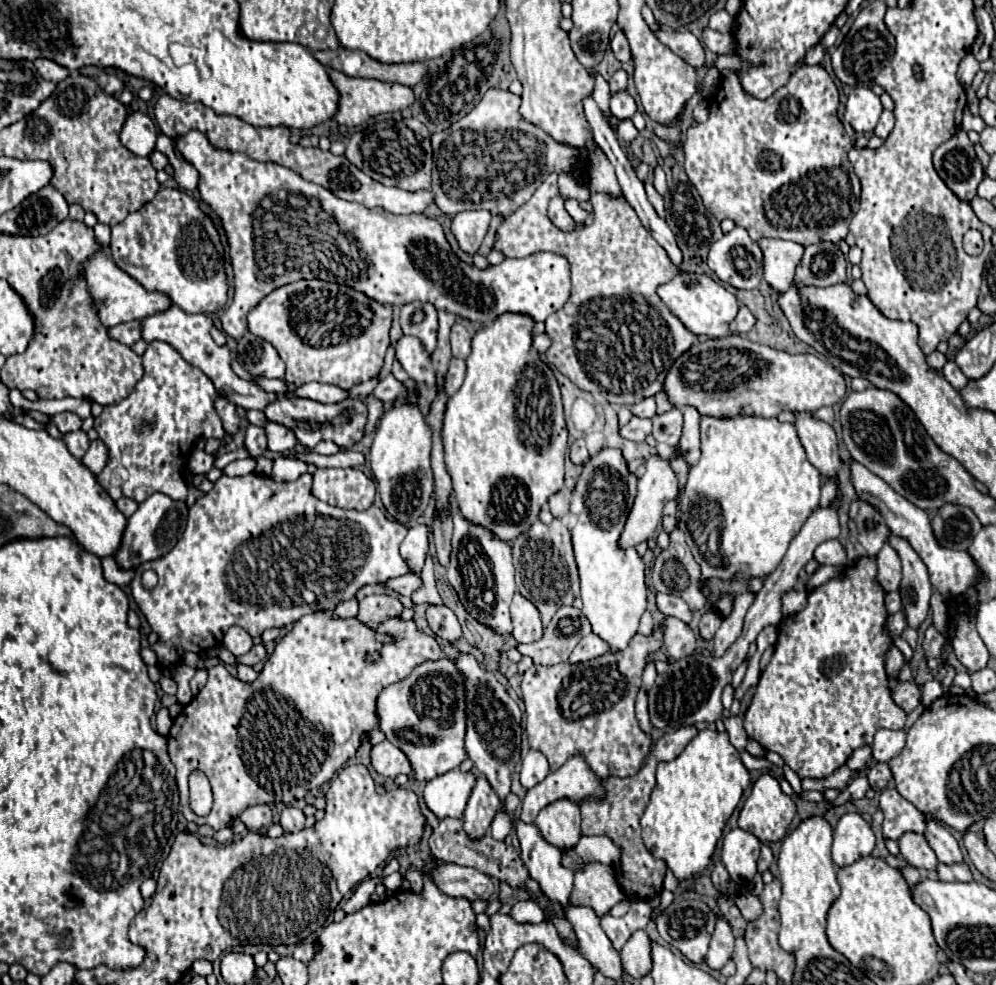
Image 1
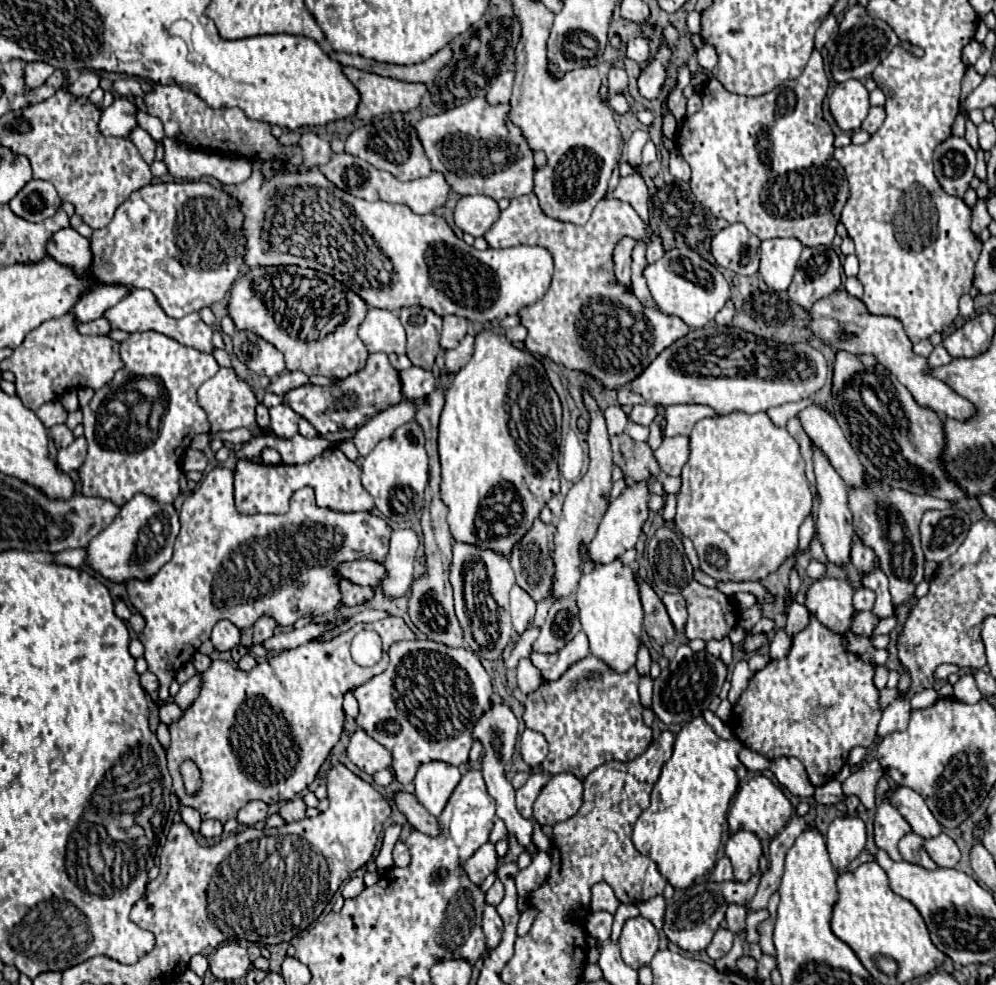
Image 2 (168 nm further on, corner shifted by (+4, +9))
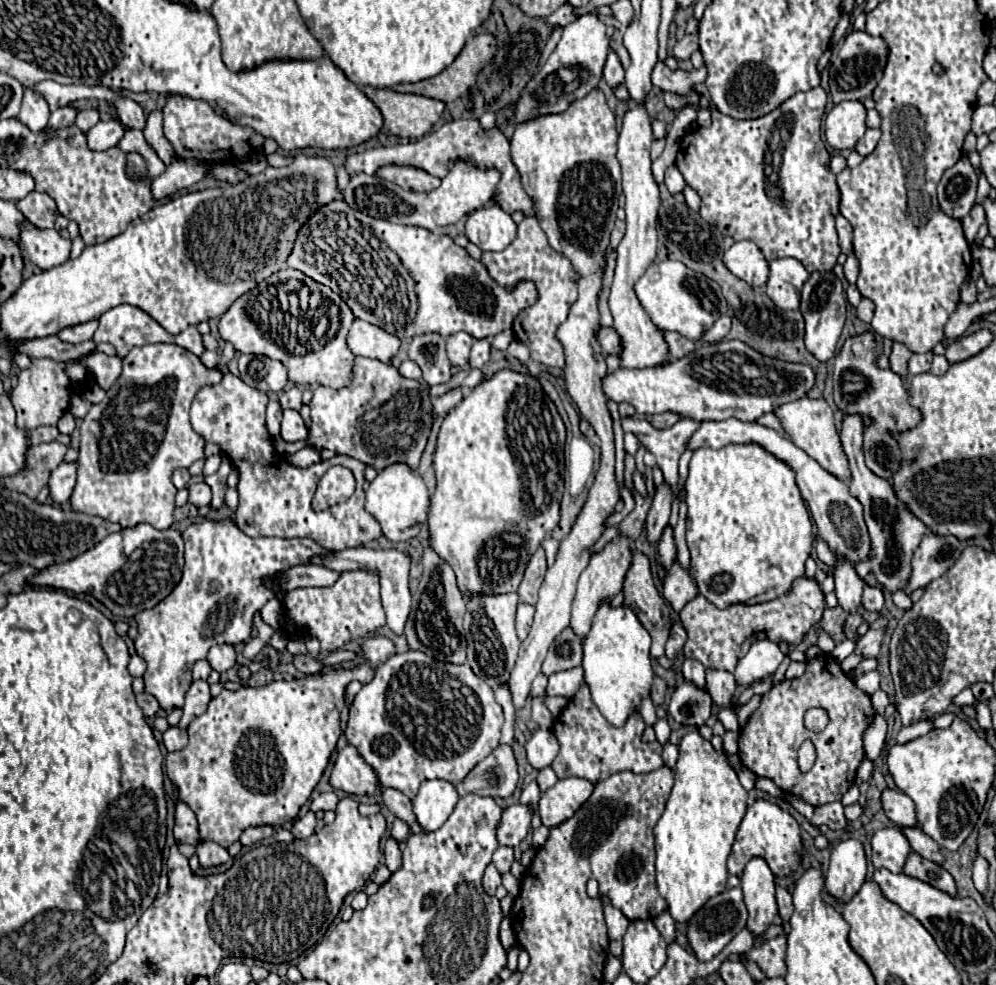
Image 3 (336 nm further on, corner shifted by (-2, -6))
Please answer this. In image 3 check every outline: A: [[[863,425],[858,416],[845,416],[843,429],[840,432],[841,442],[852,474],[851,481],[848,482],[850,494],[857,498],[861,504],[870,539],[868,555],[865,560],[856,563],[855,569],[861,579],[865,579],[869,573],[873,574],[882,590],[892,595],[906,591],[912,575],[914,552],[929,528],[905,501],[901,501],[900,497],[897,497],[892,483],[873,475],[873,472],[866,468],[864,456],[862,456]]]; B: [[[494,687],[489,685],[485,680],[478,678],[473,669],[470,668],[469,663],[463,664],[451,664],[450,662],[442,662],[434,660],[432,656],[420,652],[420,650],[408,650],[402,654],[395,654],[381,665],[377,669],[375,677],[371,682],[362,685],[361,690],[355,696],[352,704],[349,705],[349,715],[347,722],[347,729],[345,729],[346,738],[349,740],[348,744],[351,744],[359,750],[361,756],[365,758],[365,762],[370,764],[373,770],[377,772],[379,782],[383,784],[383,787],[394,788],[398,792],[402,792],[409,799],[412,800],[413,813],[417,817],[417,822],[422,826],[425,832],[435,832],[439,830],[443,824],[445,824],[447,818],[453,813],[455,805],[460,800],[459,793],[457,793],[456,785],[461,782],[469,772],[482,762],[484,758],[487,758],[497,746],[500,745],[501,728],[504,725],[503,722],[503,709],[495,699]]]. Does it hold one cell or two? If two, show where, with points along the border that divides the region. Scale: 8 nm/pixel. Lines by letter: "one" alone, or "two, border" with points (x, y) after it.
A: one
B: two, border (455, 785), (446, 779), (426, 779), (418, 787), (412, 801)

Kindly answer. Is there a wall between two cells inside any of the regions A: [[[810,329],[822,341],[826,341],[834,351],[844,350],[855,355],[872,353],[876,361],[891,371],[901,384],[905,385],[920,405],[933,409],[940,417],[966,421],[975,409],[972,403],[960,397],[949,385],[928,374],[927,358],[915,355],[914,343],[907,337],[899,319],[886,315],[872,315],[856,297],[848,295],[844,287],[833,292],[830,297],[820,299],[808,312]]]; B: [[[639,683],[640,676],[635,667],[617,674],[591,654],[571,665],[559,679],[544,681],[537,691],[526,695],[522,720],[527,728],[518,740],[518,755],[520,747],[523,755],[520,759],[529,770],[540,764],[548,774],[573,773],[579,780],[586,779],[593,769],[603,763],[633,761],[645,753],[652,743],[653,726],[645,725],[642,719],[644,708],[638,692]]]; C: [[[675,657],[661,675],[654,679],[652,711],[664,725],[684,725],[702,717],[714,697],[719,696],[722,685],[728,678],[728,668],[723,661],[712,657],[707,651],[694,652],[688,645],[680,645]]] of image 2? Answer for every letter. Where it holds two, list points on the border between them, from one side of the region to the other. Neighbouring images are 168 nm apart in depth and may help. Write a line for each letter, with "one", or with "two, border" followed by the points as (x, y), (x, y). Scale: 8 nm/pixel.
A: one
B: two, border (527, 728), (538, 731), (546, 741), (548, 751), (540, 764)
C: one

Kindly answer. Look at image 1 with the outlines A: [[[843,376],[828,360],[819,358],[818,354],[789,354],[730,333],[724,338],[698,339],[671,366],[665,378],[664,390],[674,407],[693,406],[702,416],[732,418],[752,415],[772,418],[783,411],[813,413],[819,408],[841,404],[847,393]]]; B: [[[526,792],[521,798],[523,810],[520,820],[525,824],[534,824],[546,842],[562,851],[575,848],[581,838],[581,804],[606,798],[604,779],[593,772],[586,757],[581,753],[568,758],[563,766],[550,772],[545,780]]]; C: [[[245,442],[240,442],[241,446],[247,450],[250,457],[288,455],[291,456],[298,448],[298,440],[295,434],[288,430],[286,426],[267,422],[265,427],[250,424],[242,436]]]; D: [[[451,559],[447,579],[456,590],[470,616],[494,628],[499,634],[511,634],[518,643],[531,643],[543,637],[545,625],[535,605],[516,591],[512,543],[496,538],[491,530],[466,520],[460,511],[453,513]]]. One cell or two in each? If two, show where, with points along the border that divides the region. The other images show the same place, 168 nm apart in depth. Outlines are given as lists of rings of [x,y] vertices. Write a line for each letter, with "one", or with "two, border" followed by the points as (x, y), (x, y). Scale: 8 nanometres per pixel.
A: one
B: two, border (579, 807), (570, 799), (558, 799), (549, 803), (536, 816), (534, 823)
C: two, border (264, 427), (263, 431), (269, 455)
D: two, border (515, 590), (509, 605), (512, 632)

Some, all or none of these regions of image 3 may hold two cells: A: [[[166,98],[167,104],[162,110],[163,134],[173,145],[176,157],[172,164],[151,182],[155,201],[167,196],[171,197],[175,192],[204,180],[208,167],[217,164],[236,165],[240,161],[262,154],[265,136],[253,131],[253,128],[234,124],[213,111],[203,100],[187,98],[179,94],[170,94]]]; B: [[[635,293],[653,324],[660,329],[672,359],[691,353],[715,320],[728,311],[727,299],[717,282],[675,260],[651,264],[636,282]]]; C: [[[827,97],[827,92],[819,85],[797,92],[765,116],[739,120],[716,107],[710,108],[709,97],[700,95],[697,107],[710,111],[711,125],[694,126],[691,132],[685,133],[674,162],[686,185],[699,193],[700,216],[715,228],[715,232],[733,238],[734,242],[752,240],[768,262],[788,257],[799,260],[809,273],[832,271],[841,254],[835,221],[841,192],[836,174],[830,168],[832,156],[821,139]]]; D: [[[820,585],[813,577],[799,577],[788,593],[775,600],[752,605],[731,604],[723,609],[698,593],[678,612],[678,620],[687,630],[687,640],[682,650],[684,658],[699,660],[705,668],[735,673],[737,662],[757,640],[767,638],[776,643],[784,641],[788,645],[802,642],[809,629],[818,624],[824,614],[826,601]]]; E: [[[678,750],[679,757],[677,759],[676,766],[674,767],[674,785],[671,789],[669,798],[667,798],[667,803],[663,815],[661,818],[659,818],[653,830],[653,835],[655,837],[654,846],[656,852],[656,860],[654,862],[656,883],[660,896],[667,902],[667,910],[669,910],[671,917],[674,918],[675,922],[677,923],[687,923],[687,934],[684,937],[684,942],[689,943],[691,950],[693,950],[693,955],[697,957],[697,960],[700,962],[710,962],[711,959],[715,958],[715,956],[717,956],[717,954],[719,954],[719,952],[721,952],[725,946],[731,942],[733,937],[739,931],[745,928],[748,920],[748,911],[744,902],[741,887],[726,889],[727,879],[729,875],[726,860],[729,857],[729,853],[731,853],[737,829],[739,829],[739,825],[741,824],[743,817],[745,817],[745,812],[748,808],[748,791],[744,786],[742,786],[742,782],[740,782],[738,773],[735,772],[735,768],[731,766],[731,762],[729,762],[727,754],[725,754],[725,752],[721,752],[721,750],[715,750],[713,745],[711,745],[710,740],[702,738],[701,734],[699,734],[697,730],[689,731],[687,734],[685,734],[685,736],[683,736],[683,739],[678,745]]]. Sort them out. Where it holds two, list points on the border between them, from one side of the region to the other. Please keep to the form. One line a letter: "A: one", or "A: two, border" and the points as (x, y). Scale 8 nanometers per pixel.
A: two, border (175, 158), (196, 159), (207, 167)
B: two, border (660, 329), (676, 331), (696, 344)
C: one
D: one
E: two, border (726, 889), (713, 895), (687, 923)

